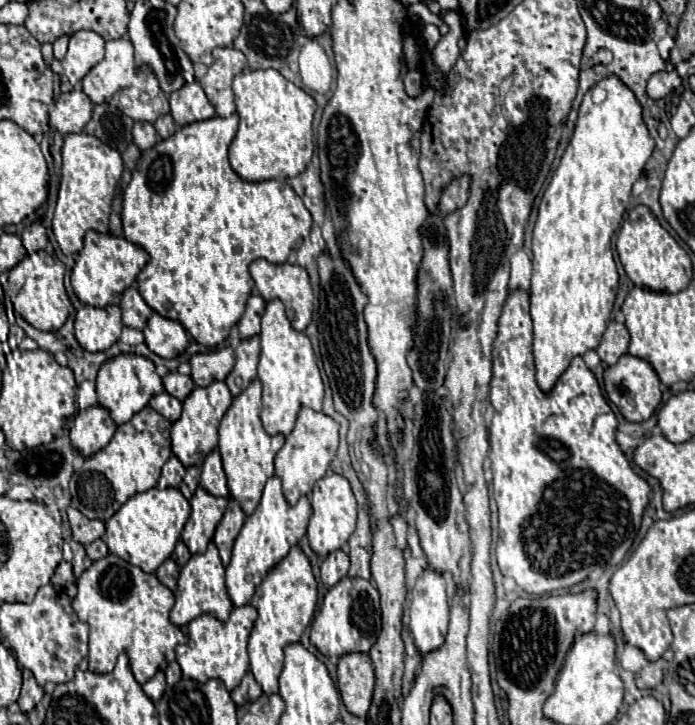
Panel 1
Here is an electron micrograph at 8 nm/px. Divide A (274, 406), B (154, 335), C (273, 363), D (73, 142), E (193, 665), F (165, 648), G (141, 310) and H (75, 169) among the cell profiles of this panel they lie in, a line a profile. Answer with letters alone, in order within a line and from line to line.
A C
B
D H
E
F
G

